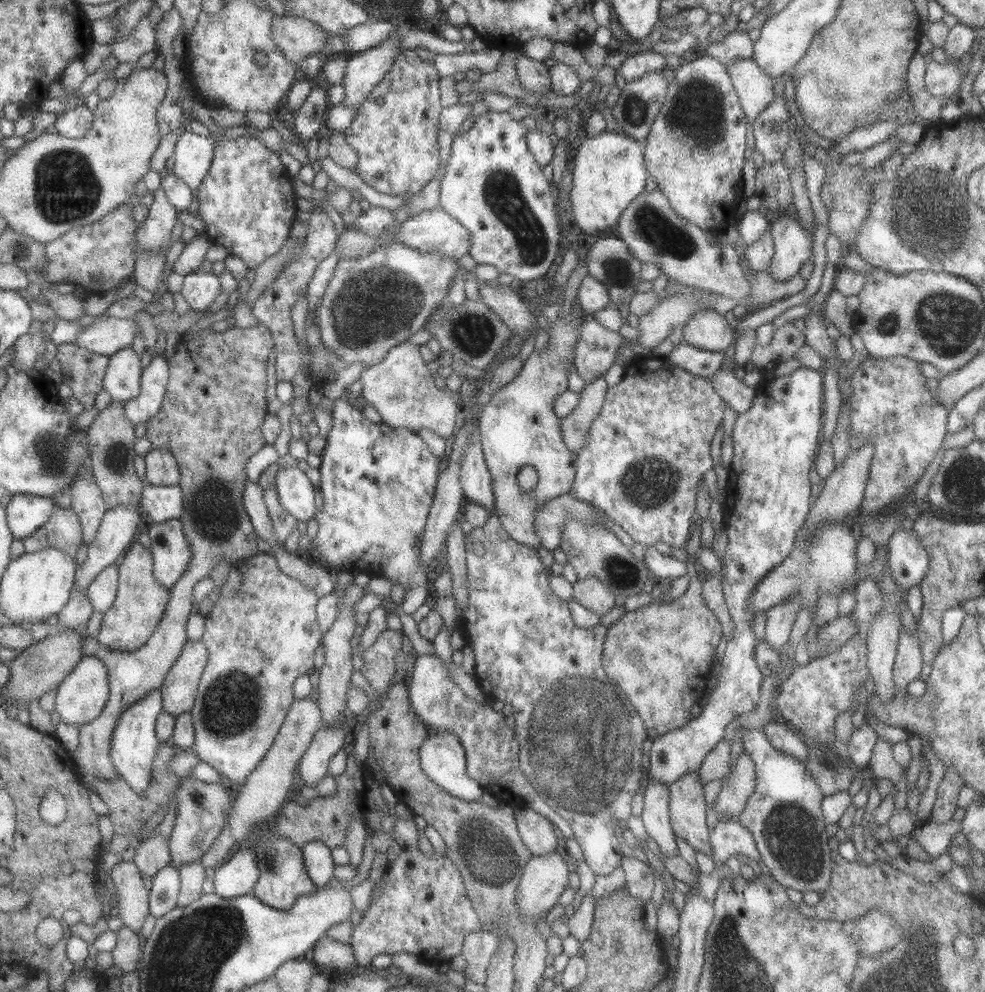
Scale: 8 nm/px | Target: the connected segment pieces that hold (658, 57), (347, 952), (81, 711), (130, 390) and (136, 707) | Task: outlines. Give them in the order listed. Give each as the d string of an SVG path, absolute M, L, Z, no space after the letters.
M652 50L636 53L628 57L620 66L620 76L625 82L634 82L646 73L660 73L666 67L666 56L661 50Z
M326 936L318 942L315 948L314 962L322 968L343 969L352 974L354 968L358 968L358 960L354 948L350 944L336 942Z
M85 656L76 670L58 688L57 710L66 724L82 726L94 722L104 711L111 699L109 665L97 656Z
M134 347L111 356L104 388L113 398L113 402L128 403L140 396L144 371L142 354Z
M162 689L152 691L145 699L134 703L118 723L113 746L113 761L122 775L139 793L144 794L153 784L153 766L164 744L157 731L157 722L165 710Z

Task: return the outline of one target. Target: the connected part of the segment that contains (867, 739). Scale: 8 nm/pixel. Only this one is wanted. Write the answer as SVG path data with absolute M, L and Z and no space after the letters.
M866 720L859 728L853 728L850 740L846 743L848 747L848 759L858 772L868 768L868 761L871 759L872 750L878 742L878 735L870 727Z

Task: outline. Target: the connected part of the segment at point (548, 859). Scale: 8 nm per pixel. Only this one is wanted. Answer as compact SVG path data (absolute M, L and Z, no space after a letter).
M558 851L532 856L517 887L517 909L521 916L526 919L545 917L569 886L568 876L570 870Z

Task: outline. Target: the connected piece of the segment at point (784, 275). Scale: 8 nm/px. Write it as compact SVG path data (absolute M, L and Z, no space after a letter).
M796 214L772 218L770 232L775 251L768 272L774 280L790 280L813 256L813 232L798 222Z

